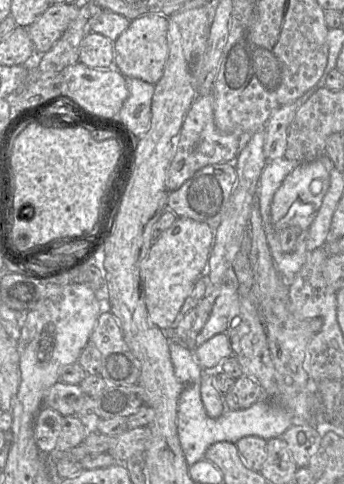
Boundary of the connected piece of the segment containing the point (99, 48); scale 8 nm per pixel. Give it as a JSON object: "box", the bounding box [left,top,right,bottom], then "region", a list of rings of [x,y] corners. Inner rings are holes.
{"box":[79,32,114,68],"region":[[[90,32],[80,45],[79,62],[90,68],[112,68],[114,58],[114,42],[102,34]]]}

